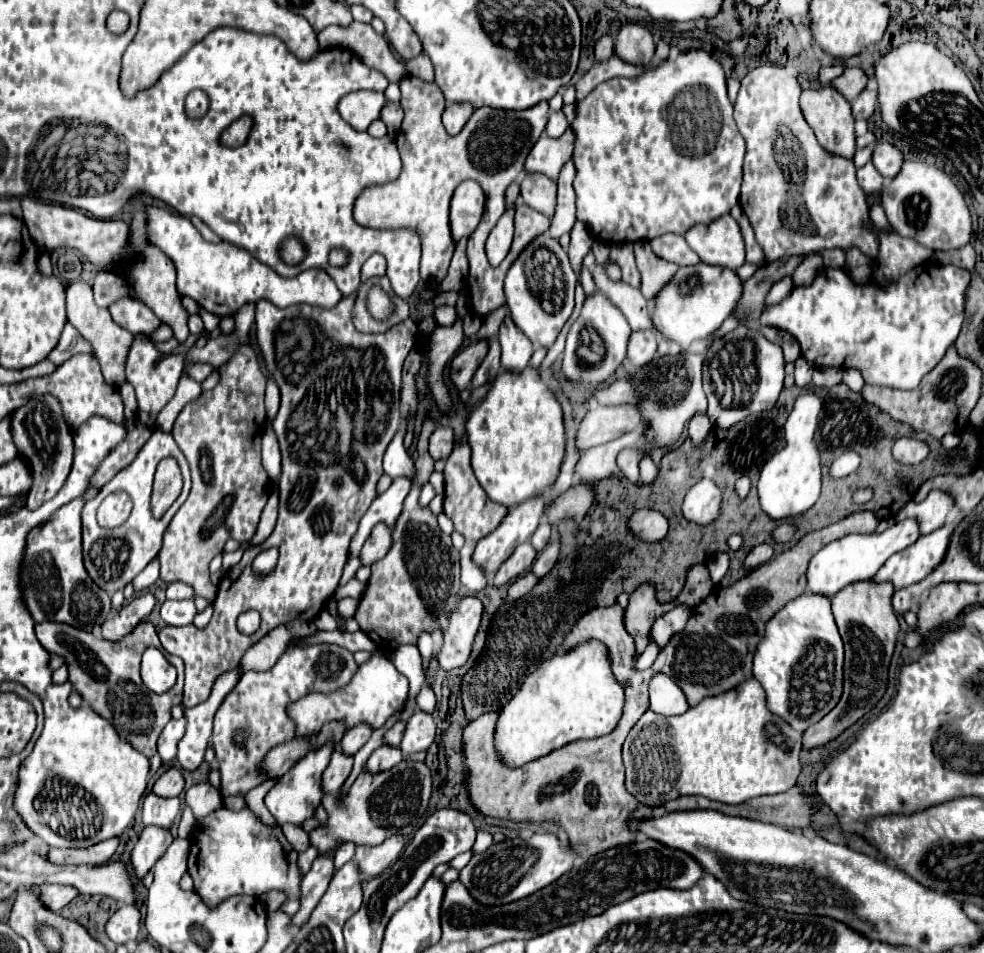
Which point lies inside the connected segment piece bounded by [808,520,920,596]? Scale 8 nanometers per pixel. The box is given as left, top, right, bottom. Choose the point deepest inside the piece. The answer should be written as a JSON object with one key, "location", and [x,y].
{"location":[856,557]}

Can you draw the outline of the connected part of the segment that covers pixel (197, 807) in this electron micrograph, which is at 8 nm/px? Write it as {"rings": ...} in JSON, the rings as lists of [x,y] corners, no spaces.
{"rings":[[[208,782],[196,784],[186,792],[186,802],[192,809],[196,819],[206,816],[222,806],[222,796],[218,788],[214,788]]]}

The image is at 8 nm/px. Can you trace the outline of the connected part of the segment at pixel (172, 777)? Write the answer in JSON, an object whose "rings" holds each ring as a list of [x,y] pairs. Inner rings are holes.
{"rings":[[[176,766],[166,770],[152,786],[152,792],[158,794],[158,796],[164,796],[164,798],[180,796],[182,790],[184,790],[184,776]]]}

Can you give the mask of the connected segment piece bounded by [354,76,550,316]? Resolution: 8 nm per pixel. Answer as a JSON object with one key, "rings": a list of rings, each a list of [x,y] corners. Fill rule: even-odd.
{"rings":[[[404,76],[400,80],[400,92],[402,92],[400,104],[404,104],[404,124],[402,124],[402,128],[400,128],[400,132],[396,136],[396,144],[398,144],[398,150],[400,150],[400,156],[402,156],[404,170],[390,184],[366,188],[360,194],[360,198],[356,200],[354,218],[356,218],[356,222],[360,222],[364,226],[370,226],[370,228],[384,228],[384,230],[390,230],[390,228],[392,230],[408,228],[408,230],[414,230],[420,236],[420,240],[422,240],[420,278],[428,280],[426,286],[430,288],[428,292],[422,294],[422,300],[432,300],[434,298],[434,288],[448,274],[448,266],[450,266],[450,260],[452,260],[452,254],[454,254],[454,248],[456,248],[456,242],[452,242],[452,238],[454,240],[456,238],[460,240],[460,236],[468,238],[466,253],[469,262],[469,272],[465,280],[466,290],[469,294],[471,310],[482,314],[482,316],[486,316],[488,312],[492,312],[492,310],[496,310],[496,308],[500,308],[500,306],[506,304],[503,281],[506,278],[509,267],[520,256],[522,250],[536,236],[545,233],[548,230],[548,226],[550,226],[550,218],[544,218],[544,214],[532,210],[530,206],[518,204],[516,216],[514,216],[514,236],[510,250],[498,267],[488,270],[488,258],[486,252],[484,252],[484,244],[486,244],[490,230],[496,226],[496,218],[499,220],[505,213],[506,189],[514,180],[518,180],[520,174],[524,172],[526,156],[528,156],[528,152],[532,150],[532,146],[536,144],[536,140],[540,138],[540,134],[546,128],[546,122],[548,122],[548,102],[540,102],[540,104],[532,106],[532,110],[522,110],[522,112],[512,112],[512,110],[506,110],[504,112],[504,110],[496,110],[496,108],[490,108],[490,106],[480,108],[480,110],[476,110],[470,116],[470,120],[466,122],[466,126],[462,128],[460,134],[448,136],[442,123],[442,114],[446,107],[446,101],[440,88],[436,86],[436,82],[426,82],[426,80],[416,78],[416,76]],[[448,206],[450,206],[452,234],[450,234],[450,226],[448,226]]]}

